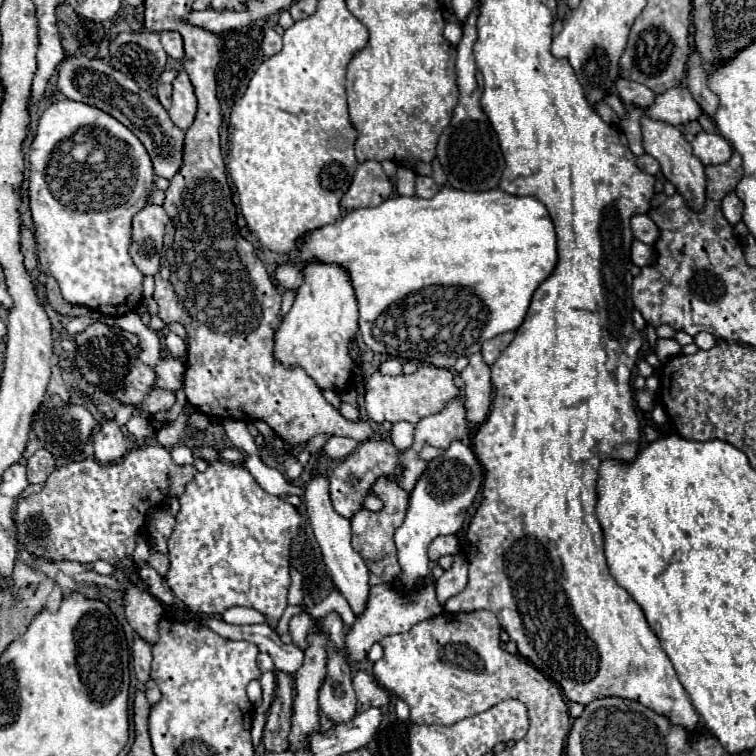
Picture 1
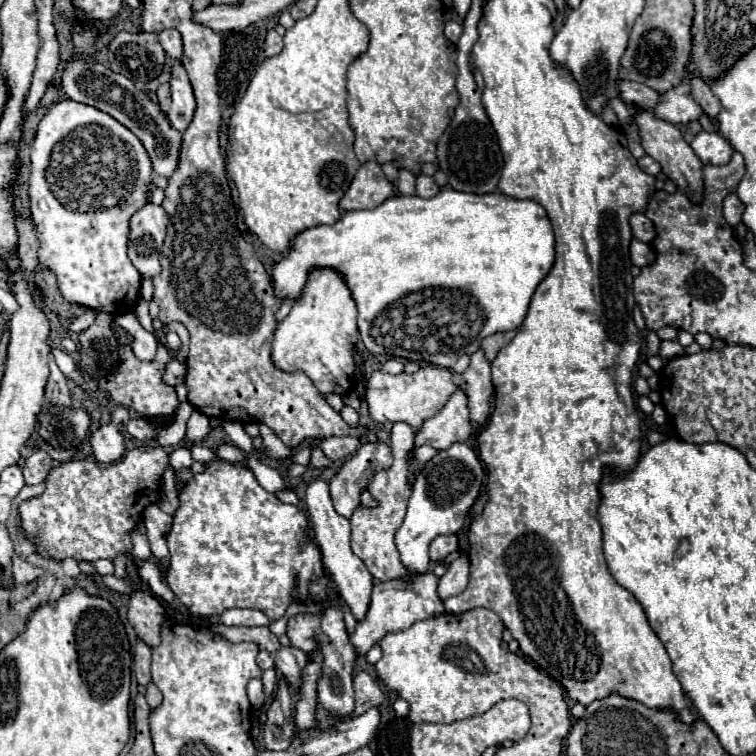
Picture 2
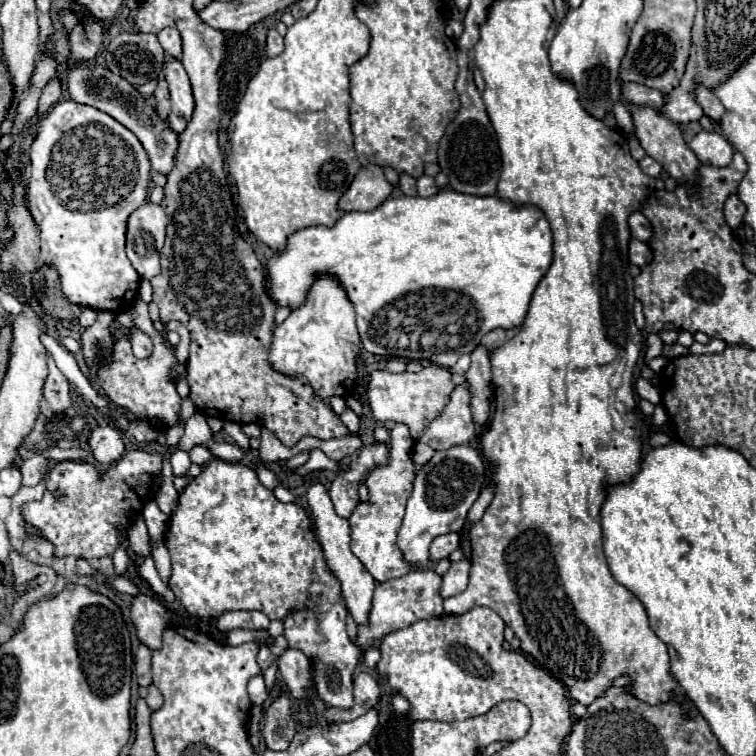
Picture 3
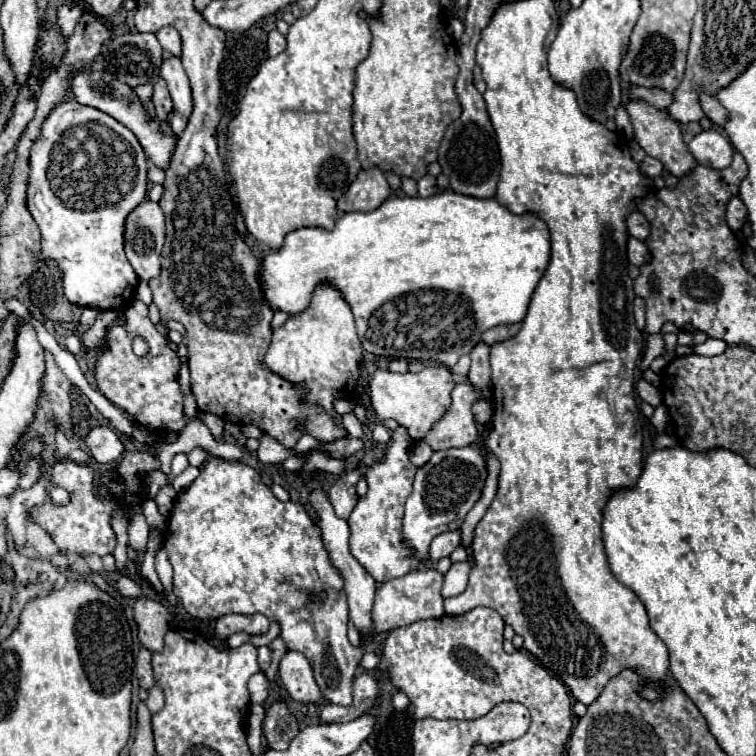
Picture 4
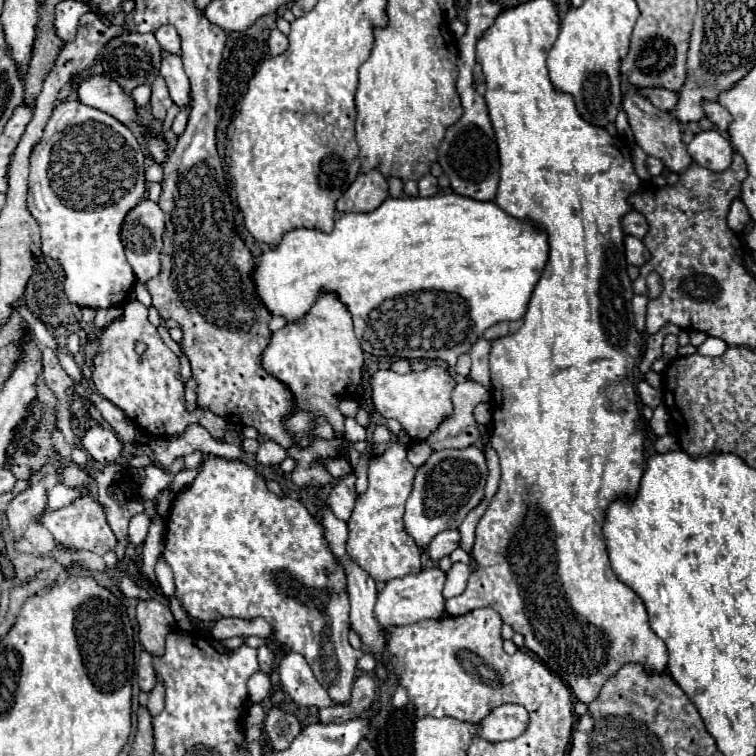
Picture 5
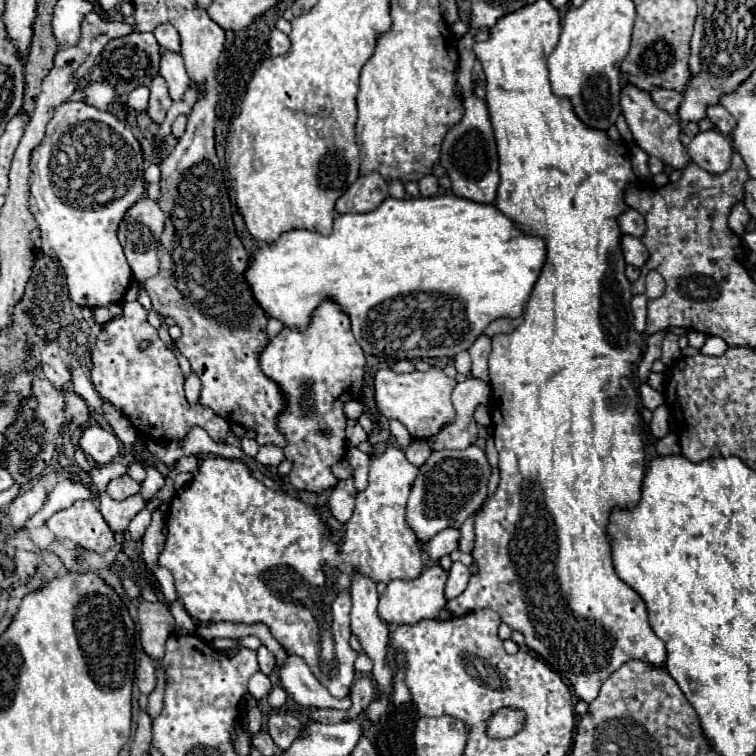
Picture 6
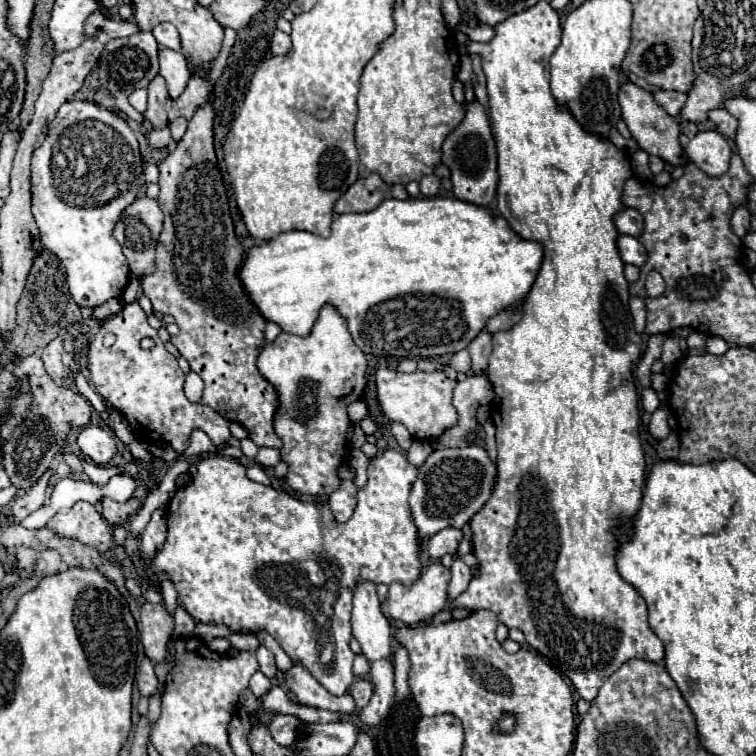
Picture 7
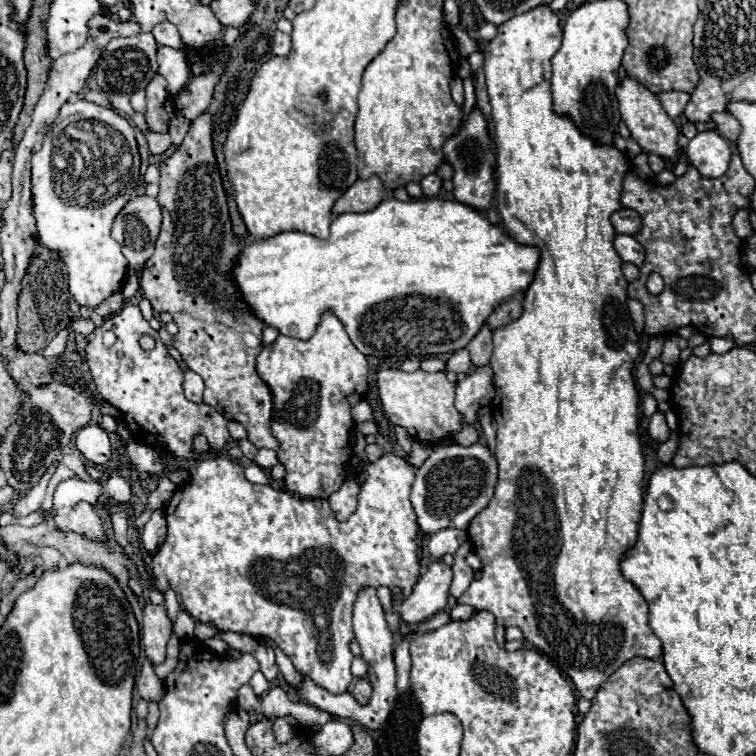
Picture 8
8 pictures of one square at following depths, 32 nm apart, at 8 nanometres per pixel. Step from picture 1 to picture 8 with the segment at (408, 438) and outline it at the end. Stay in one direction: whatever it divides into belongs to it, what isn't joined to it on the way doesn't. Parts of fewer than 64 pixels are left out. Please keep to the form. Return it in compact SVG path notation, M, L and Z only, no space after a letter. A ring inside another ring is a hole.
M384 454L380 460L372 462L358 496L356 512L340 522L334 518L326 500L296 500L296 496L286 490L250 484L244 478L244 468L230 458L206 458L198 464L192 478L176 488L164 508L168 534L152 558L154 586L160 592L172 588L194 620L208 622L224 632L274 640L298 672L304 672L304 676L320 684L320 688L342 694L352 682L352 608L358 592L368 586L388 586L390 590L400 588L400 592L410 592L412 584L420 578L418 524L410 504L414 472L414 466L396 454ZM326 626L328 662L324 660L326 644L322 636Z

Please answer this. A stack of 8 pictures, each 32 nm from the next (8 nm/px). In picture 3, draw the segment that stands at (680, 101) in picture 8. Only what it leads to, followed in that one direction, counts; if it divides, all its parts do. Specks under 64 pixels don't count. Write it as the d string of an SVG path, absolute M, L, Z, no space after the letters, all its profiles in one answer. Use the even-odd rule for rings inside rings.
M628 82L622 86L622 96L624 100L628 100L630 104L646 104L646 106L656 106L656 110L660 110L660 104L664 104L664 92L642 86L642 84L634 84Z

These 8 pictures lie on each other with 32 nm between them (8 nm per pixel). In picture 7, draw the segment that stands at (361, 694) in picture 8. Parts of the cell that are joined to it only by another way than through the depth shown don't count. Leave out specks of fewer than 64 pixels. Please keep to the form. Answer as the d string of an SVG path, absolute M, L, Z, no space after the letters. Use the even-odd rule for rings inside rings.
M358 678L350 694L354 696L354 700L356 700L356 706L358 706L358 708L366 706L366 704L370 702L370 696L372 696L372 682L370 682L370 680L366 680L366 678Z

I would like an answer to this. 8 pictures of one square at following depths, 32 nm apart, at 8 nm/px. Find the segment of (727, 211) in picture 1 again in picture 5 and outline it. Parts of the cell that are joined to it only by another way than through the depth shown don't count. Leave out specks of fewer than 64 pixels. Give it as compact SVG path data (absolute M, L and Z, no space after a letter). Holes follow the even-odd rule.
M734 200L732 206L730 206L730 214L728 214L728 226L736 234L740 234L744 230L744 226L746 226L748 220L750 220L750 214L748 214L746 206L742 204L742 200Z

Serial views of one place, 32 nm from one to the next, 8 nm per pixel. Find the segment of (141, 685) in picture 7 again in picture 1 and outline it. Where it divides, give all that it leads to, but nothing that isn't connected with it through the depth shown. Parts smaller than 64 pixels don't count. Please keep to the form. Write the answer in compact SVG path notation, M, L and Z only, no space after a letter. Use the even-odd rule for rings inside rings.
M136 636L134 640L134 672L136 672L136 678L138 682L146 684L150 680L150 662L152 662L152 646L146 644L142 638Z

